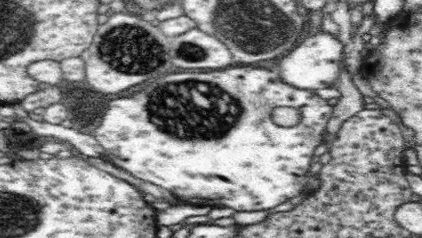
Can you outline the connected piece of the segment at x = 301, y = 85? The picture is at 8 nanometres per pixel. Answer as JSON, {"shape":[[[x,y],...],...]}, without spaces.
{"shape":[[[318,31],[309,34],[287,55],[278,58],[280,60],[278,76],[282,81],[299,89],[314,90],[334,87],[342,69],[343,48],[342,42],[328,32]]]}

